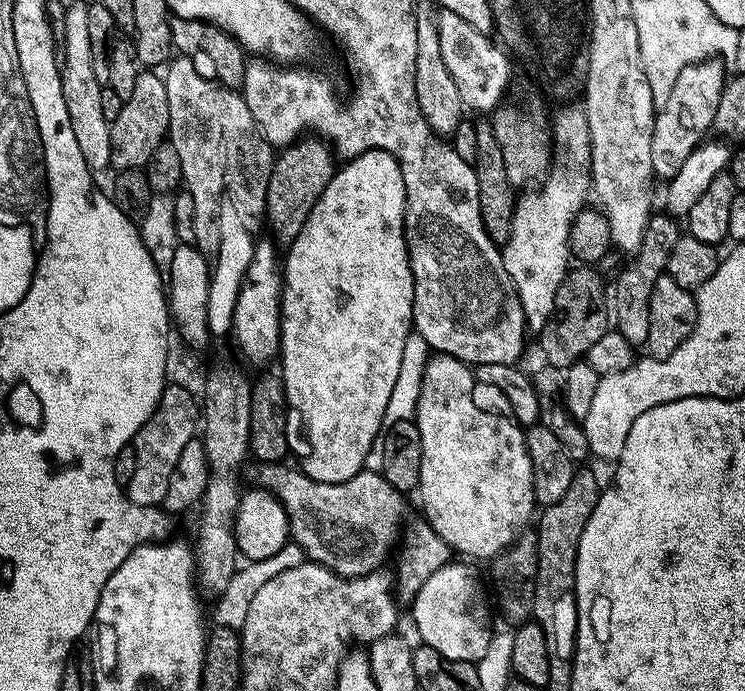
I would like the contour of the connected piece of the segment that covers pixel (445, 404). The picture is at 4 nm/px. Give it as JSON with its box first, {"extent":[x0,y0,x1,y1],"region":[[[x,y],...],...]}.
{"extent":[414,354,538,562],"region":[[[432,354],[429,357],[428,365],[422,368],[414,417],[422,438],[418,497],[424,503],[423,519],[438,534],[438,538],[448,543],[453,553],[461,552],[461,557],[488,562],[516,542],[520,533],[529,527],[532,511],[534,516],[538,508],[532,485],[532,463],[524,441],[526,432],[507,415],[496,417],[476,405],[472,391],[477,391],[478,385],[469,365],[453,356]]]}

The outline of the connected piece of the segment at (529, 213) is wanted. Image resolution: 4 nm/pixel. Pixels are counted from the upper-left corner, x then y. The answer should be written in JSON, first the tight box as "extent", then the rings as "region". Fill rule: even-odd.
{"extent":[502,102,592,330],"region":[[[568,102],[557,108],[560,109],[556,117],[550,120],[554,163],[539,187],[525,191],[521,195],[525,196],[515,201],[510,238],[502,246],[504,273],[508,275],[514,295],[520,299],[527,327],[533,330],[539,330],[550,317],[558,286],[570,271],[570,226],[576,215],[583,212],[589,203],[592,187],[590,126],[586,122],[584,109],[576,102]]]}

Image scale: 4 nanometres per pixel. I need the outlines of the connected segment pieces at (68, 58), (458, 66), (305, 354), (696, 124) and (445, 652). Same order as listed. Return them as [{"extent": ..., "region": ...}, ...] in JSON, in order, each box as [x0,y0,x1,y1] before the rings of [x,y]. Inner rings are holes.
[{"extent":[60,3,112,173],"region":[[[82,3],[68,4],[62,21],[64,36],[62,32],[62,59],[60,60],[60,81],[62,82],[62,94],[66,98],[66,110],[70,114],[70,127],[74,129],[74,138],[82,150],[82,158],[86,158],[86,166],[93,173],[109,171],[112,159],[110,158],[110,130],[108,123],[102,115],[101,95],[102,86],[98,78],[94,78],[94,57],[90,55],[90,22],[88,21],[88,9]]]},{"extent":[436,11,508,114],"region":[[[441,11],[436,17],[438,22],[438,42],[442,44],[442,62],[458,86],[458,94],[465,105],[477,108],[485,114],[501,107],[504,91],[508,88],[508,60],[503,47],[488,41],[483,32],[474,30],[470,22],[462,22],[458,14]],[[496,47],[496,48],[495,48]],[[505,56],[505,57],[504,57]],[[508,59],[508,60],[507,60]]]},{"extent":[278,150,414,484],"region":[[[373,150],[364,152],[361,156],[356,156],[352,160],[347,161],[343,166],[337,167],[335,174],[330,178],[330,182],[326,186],[326,190],[322,190],[322,198],[318,198],[318,202],[314,206],[314,210],[310,210],[310,218],[306,218],[306,226],[302,226],[302,230],[298,234],[298,238],[294,238],[294,242],[287,245],[285,255],[282,260],[282,291],[280,294],[280,351],[278,353],[278,375],[280,381],[284,384],[284,397],[288,399],[288,407],[291,415],[300,423],[300,428],[304,433],[300,436],[300,452],[304,457],[301,458],[299,467],[304,475],[310,477],[311,480],[318,482],[326,482],[327,484],[341,484],[350,478],[354,478],[358,473],[365,471],[368,455],[373,455],[374,449],[377,447],[378,441],[382,436],[382,429],[385,427],[384,415],[386,414],[386,402],[390,402],[390,394],[394,394],[394,386],[398,382],[398,374],[406,366],[404,355],[409,351],[406,346],[406,338],[413,331],[412,323],[412,307],[414,306],[414,286],[412,285],[412,271],[410,270],[410,258],[408,257],[408,247],[406,246],[406,238],[404,237],[404,211],[406,210],[406,182],[402,182],[402,170],[398,166],[398,162],[388,152]]]},{"extent":[650,59,726,181],"region":[[[717,59],[699,61],[688,65],[677,75],[674,88],[670,90],[666,104],[658,109],[654,122],[654,134],[650,142],[652,170],[661,181],[673,180],[682,170],[682,162],[690,158],[696,145],[709,135],[716,122],[718,102],[724,93],[726,75],[724,67]]]},{"extent":[410,561,494,664],"region":[[[457,561],[444,564],[436,570],[423,583],[410,608],[421,643],[437,650],[447,660],[477,664],[488,650],[494,626],[490,622],[490,612],[484,600],[480,578],[472,568],[474,566]]]}]

